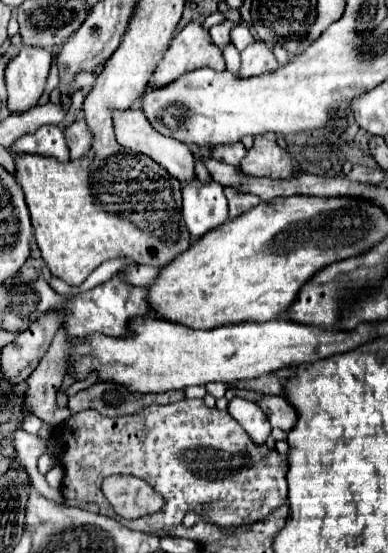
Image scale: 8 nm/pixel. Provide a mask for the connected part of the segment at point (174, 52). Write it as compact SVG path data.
M192 21L174 35L164 59L152 75L152 83L156 87L164 87L176 81L176 77L182 77L184 73L196 71L200 67L210 67L216 71L226 69L222 51L212 43L202 25Z

